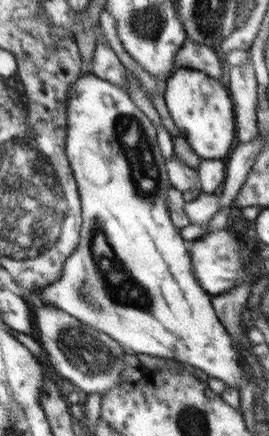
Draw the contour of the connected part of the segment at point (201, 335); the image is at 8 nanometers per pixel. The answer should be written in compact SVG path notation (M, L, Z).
M85 73L78 80L74 81L67 95L65 151L77 184L79 199L81 200L81 214L83 217L81 239L75 252L65 260L62 276L52 284L45 286L42 290L35 290L28 300L59 308L80 320L81 323L89 324L95 329L105 332L115 341L118 341L127 354L150 354L150 356L162 356L162 358L173 359L177 362L189 364L194 370L204 371L210 378L219 378L226 387L238 389L244 386L246 388L251 377L247 376L243 366L239 365L237 344L230 336L227 328L219 321L211 301L211 295L203 289L194 276L190 253L186 249L186 242L180 236L179 228L174 226L172 219L170 219L167 192L171 186L169 176L166 174L167 161L162 157L158 147L156 129L152 125L152 121L134 104L126 91L114 86L111 82L97 78L91 73Z

